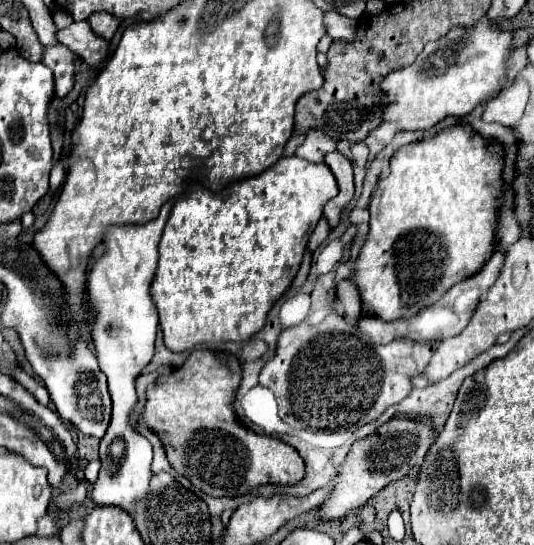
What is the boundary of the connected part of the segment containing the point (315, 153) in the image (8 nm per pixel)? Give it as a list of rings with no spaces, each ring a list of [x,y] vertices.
[[[310,130],[304,144],[296,150],[296,156],[318,164],[324,162],[324,156],[334,150],[336,150],[336,142],[332,138],[328,138],[322,130]]]

